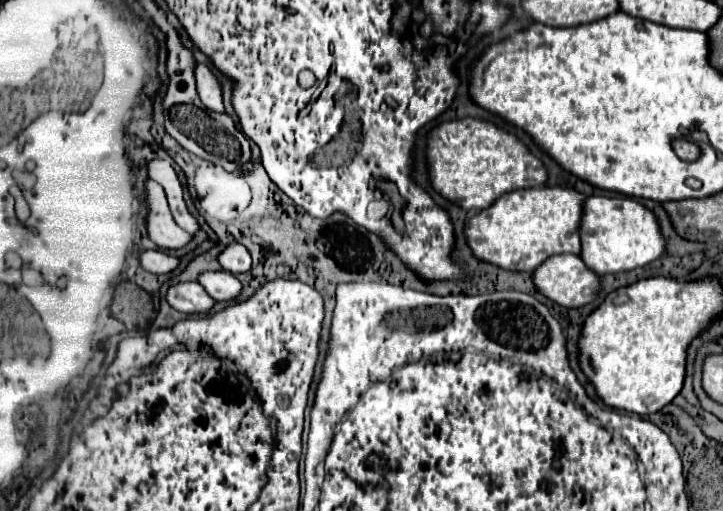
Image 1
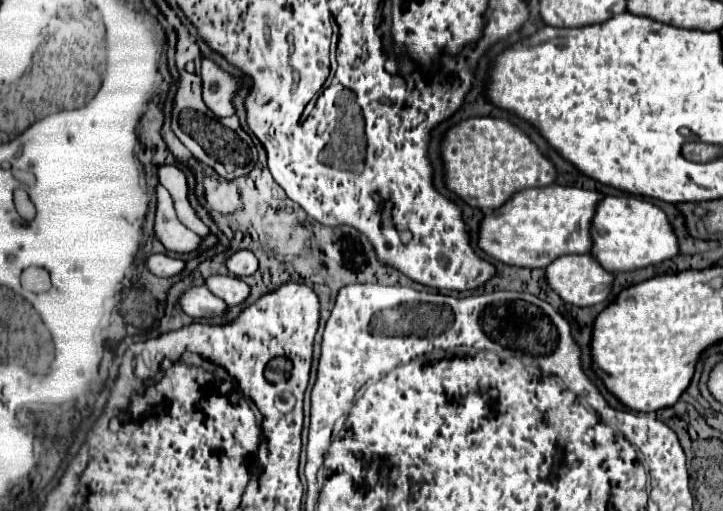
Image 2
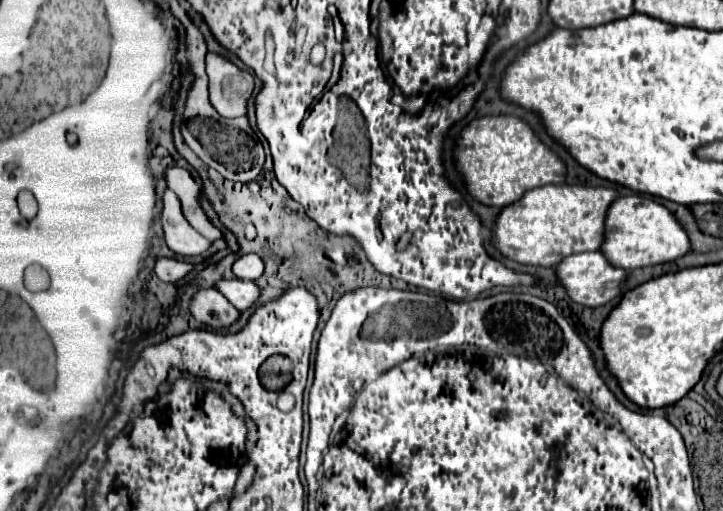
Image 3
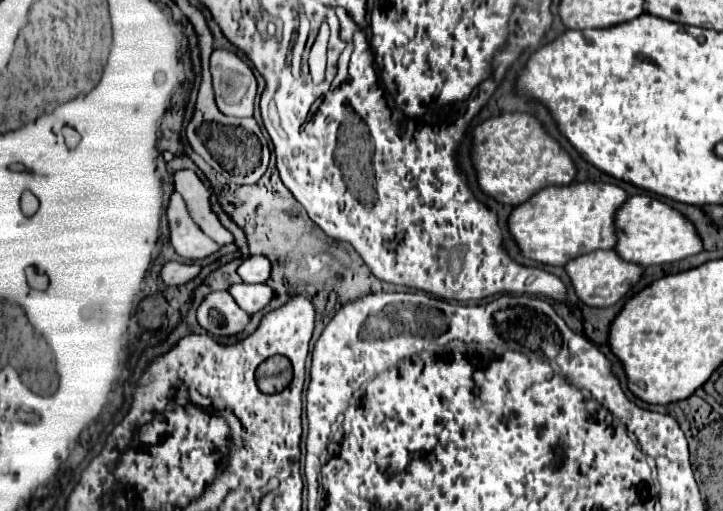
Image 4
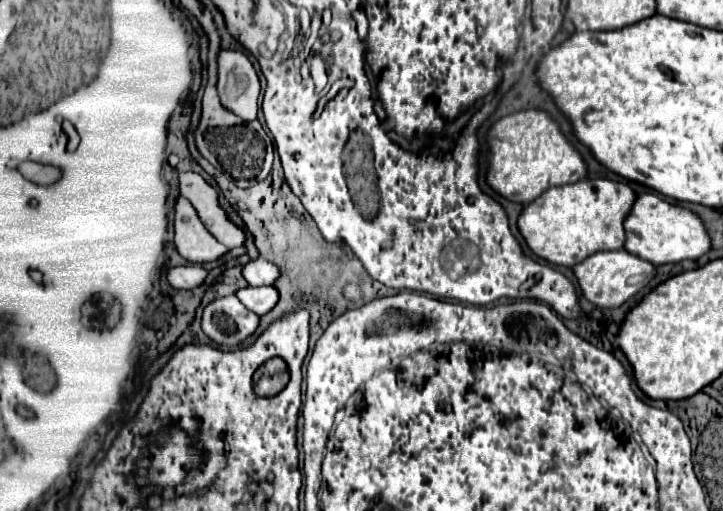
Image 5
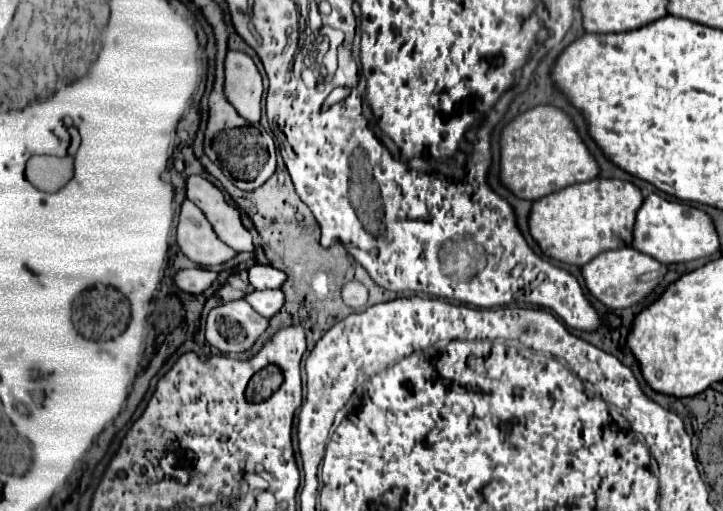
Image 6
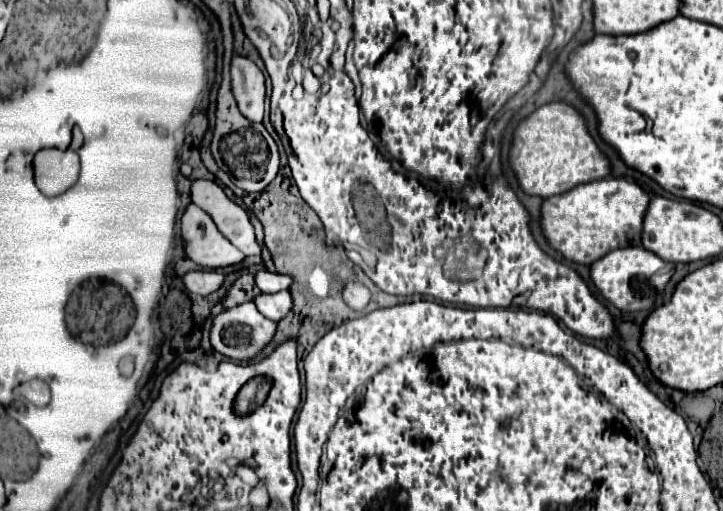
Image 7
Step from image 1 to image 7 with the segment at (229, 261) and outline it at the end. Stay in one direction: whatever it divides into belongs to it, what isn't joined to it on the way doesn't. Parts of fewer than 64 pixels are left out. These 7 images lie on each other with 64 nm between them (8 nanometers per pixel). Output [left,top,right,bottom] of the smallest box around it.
[256,270,292,294]

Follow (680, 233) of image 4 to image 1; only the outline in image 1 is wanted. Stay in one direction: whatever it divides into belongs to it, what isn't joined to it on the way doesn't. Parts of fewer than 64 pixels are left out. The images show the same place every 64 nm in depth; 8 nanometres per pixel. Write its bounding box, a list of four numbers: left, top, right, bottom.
[580,196,668,274]

